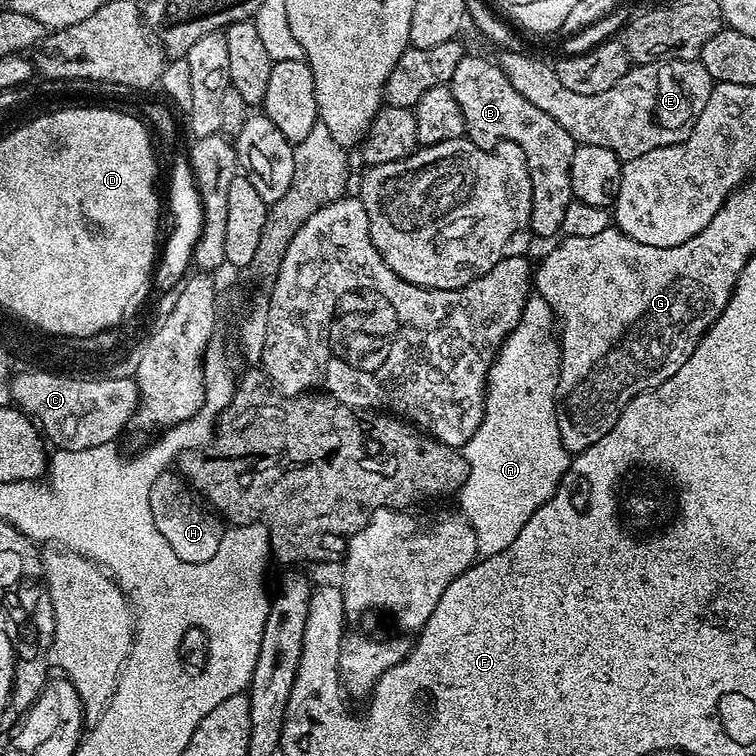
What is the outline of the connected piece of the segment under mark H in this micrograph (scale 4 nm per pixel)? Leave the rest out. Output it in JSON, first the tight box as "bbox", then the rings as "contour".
{"bbox":[150,470,226,562],"contour":[[[172,470],[163,472],[154,482],[150,490],[150,514],[162,538],[170,542],[170,550],[189,562],[209,560],[218,550],[226,531],[221,517],[202,503],[201,497],[188,487],[183,476]]]}

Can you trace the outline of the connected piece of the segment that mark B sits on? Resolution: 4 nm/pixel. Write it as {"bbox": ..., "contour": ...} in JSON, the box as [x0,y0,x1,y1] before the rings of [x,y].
{"bbox":[450,54,578,238],"contour":[[[466,54],[454,70],[450,87],[462,110],[467,139],[480,149],[491,149],[502,141],[512,141],[522,146],[532,183],[532,235],[536,238],[557,235],[566,206],[570,206],[574,199],[570,182],[570,166],[578,147],[574,137],[566,134],[566,130],[562,130],[562,126],[558,126],[550,114],[526,102],[495,59]]]}

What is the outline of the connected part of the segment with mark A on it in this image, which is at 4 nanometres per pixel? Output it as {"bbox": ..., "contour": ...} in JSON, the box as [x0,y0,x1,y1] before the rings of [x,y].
{"bbox":[458,294,570,557],"contour":[[[533,294],[529,296],[526,302],[524,313],[518,322],[518,326],[505,338],[504,345],[500,347],[500,351],[496,353],[496,358],[490,366],[488,386],[484,393],[484,417],[474,434],[474,438],[470,438],[470,442],[466,442],[462,449],[468,463],[468,477],[458,493],[458,501],[460,500],[459,511],[467,518],[474,530],[476,550],[481,557],[493,556],[502,550],[506,550],[510,546],[510,542],[514,542],[514,538],[518,538],[518,530],[522,530],[522,526],[526,526],[526,522],[530,522],[530,514],[534,514],[534,510],[538,510],[538,506],[545,504],[555,494],[556,487],[560,485],[560,479],[566,474],[570,463],[570,453],[562,442],[562,434],[558,430],[558,418],[556,417],[556,387],[559,381],[560,342],[557,333],[554,331],[552,307],[539,294]]]}

